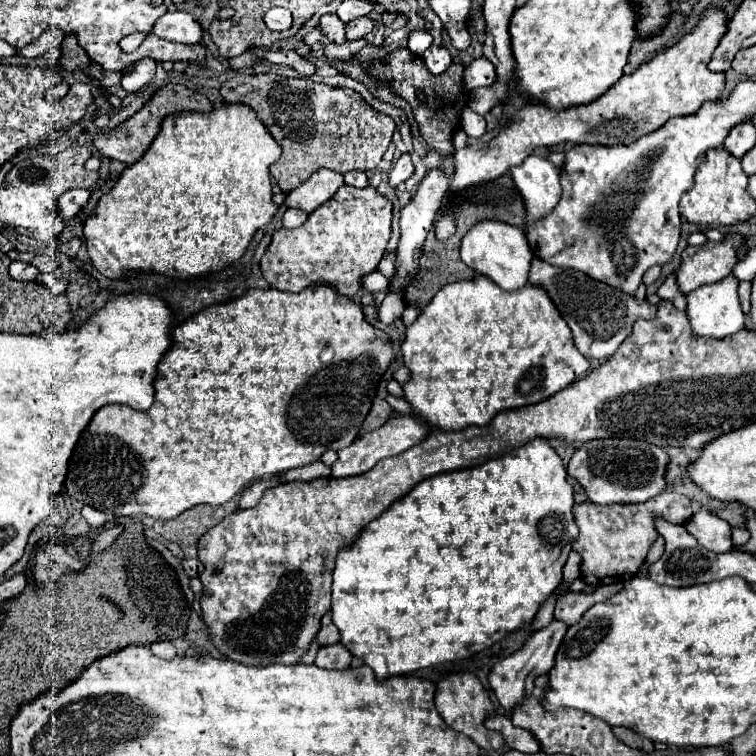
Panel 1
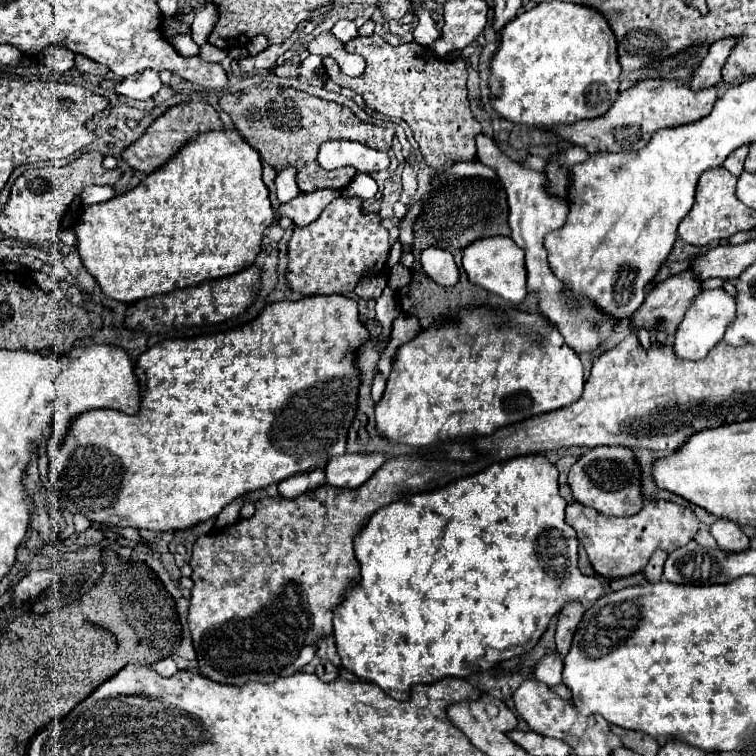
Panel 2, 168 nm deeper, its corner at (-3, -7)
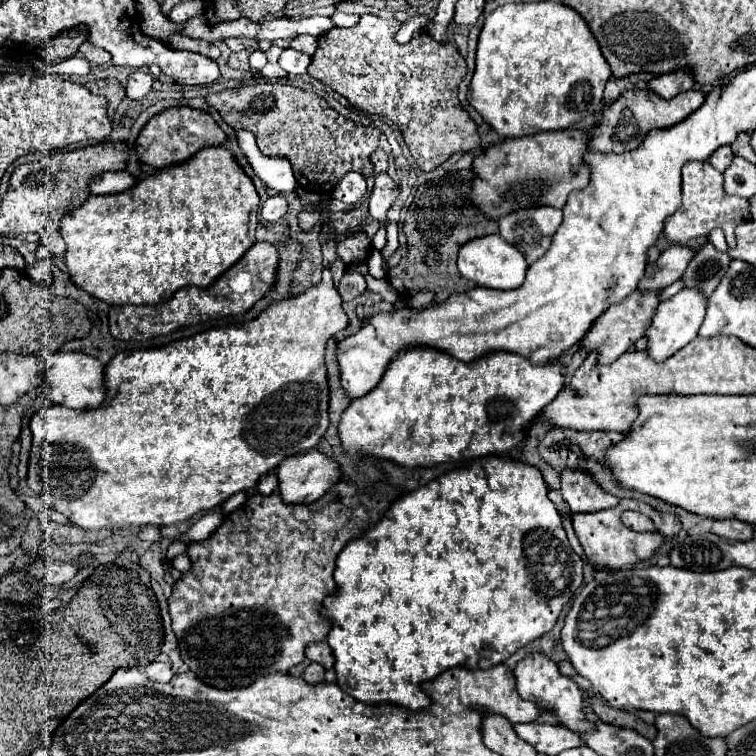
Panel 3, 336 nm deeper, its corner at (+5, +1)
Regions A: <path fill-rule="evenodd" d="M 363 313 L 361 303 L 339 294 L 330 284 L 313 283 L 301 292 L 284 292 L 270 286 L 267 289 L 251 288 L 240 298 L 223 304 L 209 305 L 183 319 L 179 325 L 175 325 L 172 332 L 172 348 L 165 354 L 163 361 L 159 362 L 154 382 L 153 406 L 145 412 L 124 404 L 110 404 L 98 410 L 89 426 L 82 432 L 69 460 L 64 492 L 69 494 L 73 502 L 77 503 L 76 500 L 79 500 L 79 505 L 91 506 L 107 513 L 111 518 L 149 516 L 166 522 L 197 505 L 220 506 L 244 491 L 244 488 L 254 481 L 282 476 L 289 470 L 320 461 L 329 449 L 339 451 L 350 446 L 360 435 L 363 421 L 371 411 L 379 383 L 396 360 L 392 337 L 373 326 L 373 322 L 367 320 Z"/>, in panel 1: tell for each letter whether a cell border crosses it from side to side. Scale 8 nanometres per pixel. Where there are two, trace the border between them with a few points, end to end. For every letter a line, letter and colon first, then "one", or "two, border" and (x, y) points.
A: one

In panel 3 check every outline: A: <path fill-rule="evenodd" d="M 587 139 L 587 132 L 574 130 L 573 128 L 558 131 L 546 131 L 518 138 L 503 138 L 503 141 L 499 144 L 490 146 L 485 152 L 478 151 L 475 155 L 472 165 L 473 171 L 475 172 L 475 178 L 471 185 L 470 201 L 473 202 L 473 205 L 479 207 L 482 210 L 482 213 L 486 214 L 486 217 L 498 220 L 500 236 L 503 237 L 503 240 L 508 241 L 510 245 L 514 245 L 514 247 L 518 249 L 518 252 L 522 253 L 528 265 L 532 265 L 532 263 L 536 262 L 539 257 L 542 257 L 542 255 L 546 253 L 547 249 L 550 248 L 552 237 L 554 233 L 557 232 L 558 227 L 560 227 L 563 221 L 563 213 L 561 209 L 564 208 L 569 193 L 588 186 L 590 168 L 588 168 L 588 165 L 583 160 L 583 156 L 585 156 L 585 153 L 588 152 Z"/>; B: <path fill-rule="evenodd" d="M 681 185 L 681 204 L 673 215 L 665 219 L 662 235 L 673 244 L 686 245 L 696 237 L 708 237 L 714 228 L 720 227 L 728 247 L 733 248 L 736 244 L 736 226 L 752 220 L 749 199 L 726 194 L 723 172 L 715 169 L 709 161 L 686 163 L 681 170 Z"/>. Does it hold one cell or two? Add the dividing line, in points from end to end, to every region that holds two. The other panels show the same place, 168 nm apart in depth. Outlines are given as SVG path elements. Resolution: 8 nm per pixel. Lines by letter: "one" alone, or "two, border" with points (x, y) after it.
A: two, border (560, 210), (546, 204), (527, 206), (508, 212), (499, 220)
B: one

